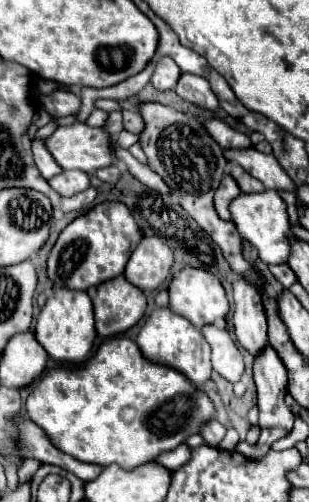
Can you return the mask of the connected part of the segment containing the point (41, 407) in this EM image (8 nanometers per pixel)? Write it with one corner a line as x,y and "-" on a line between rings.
127,337
105,339
97,353
83,365
55,367
45,371
27,397
25,409
29,419
47,433
49,441
59,451
81,463
93,463
101,467
117,463
123,469
135,469
137,465
153,461
159,453
175,449
183,439
195,435
215,411
213,403
203,391
195,389
183,375
179,375
179,371
145,361
137,343

